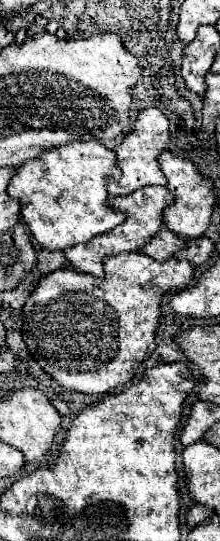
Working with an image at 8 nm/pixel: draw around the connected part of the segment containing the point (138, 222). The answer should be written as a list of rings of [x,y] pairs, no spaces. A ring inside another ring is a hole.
[[[145,186],[145,188],[135,190],[133,194],[127,194],[127,196],[107,198],[107,206],[111,210],[127,214],[127,220],[123,224],[119,224],[117,228],[113,228],[111,232],[99,234],[85,244],[75,244],[75,246],[63,250],[65,258],[79,272],[85,272],[91,276],[103,276],[103,258],[105,256],[115,256],[115,254],[129,252],[129,250],[139,252],[147,244],[147,240],[151,240],[151,236],[155,236],[155,232],[159,232],[159,228],[163,226],[161,214],[167,204],[171,204],[171,192],[167,192],[163,186]]]

